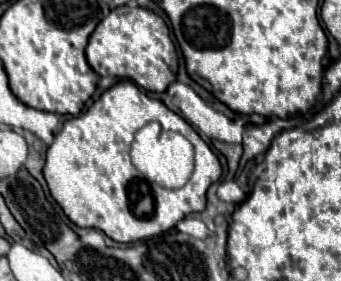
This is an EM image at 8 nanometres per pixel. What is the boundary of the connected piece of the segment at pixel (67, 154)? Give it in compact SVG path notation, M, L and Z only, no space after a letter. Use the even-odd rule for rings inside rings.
M121 80L105 90L85 114L65 120L47 150L43 174L51 196L73 224L97 228L115 242L131 244L175 228L191 212L201 212L207 188L221 176L221 164L187 120L169 110L161 100L149 98L133 82ZM147 122L159 122L165 130L183 134L195 146L195 172L183 188L159 188L149 180L141 180L143 176L133 168L129 148L135 132Z

